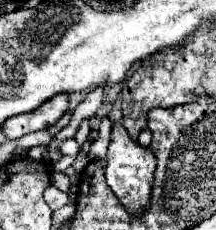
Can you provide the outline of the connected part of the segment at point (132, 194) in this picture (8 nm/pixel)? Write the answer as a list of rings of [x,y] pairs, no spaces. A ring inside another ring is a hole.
[[[112,123],[112,139],[108,147],[108,161],[106,161],[106,181],[110,189],[116,193],[120,203],[132,211],[140,213],[150,205],[150,193],[152,193],[152,181],[154,181],[154,169],[156,169],[156,157],[150,147],[142,147],[138,141],[128,137],[128,131],[122,127],[122,123]]]

